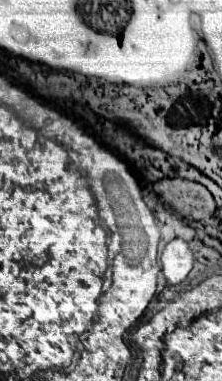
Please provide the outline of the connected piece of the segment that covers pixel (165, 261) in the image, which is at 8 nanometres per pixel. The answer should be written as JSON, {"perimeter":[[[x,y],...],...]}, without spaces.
{"perimeter":[[[172,239],[162,251],[162,271],[166,281],[172,285],[182,283],[188,277],[192,263],[194,257],[184,239]]]}

